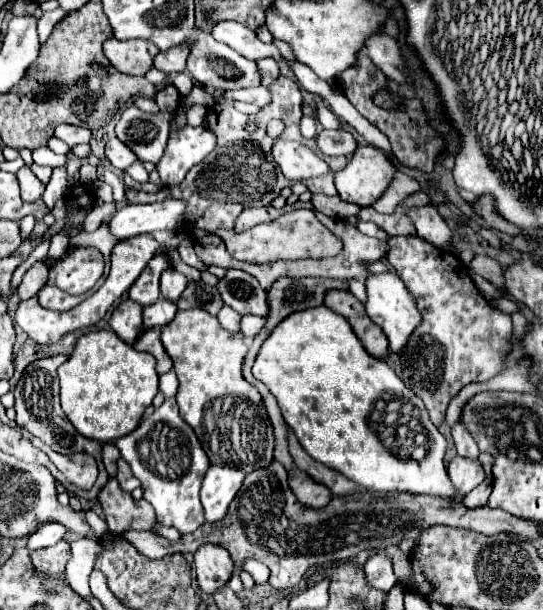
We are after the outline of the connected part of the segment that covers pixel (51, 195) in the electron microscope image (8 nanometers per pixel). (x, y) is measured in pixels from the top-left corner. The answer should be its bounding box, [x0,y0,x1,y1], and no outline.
[42,166,68,210]

